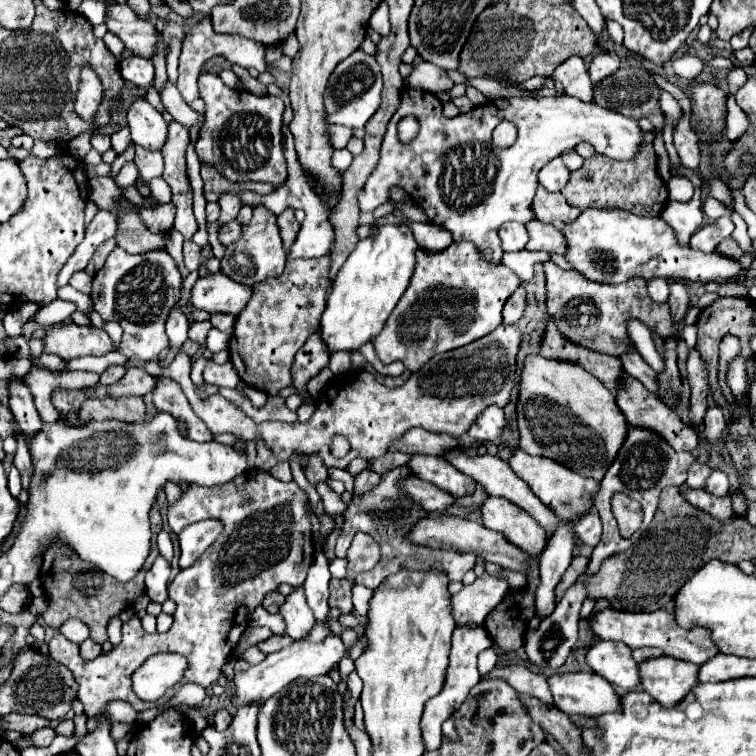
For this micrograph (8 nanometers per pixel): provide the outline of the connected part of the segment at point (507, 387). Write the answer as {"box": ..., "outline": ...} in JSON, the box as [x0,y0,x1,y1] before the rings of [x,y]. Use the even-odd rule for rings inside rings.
{"box":[145,324,523,468],"outline":[[[501,324],[497,326],[493,332],[489,332],[487,336],[463,346],[463,348],[457,348],[457,350],[451,350],[451,352],[445,352],[445,354],[437,354],[433,358],[433,370],[419,370],[419,372],[413,372],[407,382],[401,386],[401,388],[385,388],[381,386],[369,372],[357,372],[357,374],[347,374],[343,378],[339,378],[339,382],[335,382],[329,392],[325,394],[325,398],[319,402],[315,414],[307,420],[307,422],[295,422],[295,424],[285,424],[285,422],[263,422],[263,424],[253,424],[251,418],[247,418],[235,404],[231,404],[229,400],[225,400],[221,394],[215,394],[207,400],[201,400],[193,382],[190,378],[191,372],[191,358],[185,353],[179,353],[174,361],[166,366],[162,367],[157,361],[150,361],[145,363],[145,371],[154,376],[164,376],[175,380],[182,386],[187,400],[191,402],[193,406],[193,412],[207,424],[207,428],[213,432],[213,434],[221,434],[221,432],[231,432],[235,436],[243,436],[245,440],[253,440],[255,436],[261,438],[265,442],[267,448],[271,448],[271,452],[275,454],[275,458],[279,462],[285,462],[289,460],[293,454],[317,454],[323,458],[325,466],[327,468],[347,468],[349,462],[357,456],[361,458],[379,458],[383,456],[389,446],[399,440],[409,428],[413,426],[419,426],[419,428],[425,428],[429,432],[435,432],[435,434],[451,434],[451,436],[463,436],[467,432],[467,428],[471,428],[471,424],[475,424],[479,412],[483,412],[483,408],[495,404],[499,408],[505,408],[507,402],[511,400],[511,390],[515,386],[515,372],[517,372],[517,352],[519,352],[519,346],[521,346],[521,338],[523,338],[523,332],[517,324],[513,326],[507,326],[507,324]],[[335,434],[343,434],[349,442],[351,442],[351,452],[343,458],[343,460],[337,460],[331,456],[329,452],[329,442]]]}

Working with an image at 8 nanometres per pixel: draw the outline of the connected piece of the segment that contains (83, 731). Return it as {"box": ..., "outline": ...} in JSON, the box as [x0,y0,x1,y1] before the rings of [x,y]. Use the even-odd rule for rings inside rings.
{"box":[73,713,88,741],"outline":[[[84,713],[80,715],[75,715],[73,717],[73,721],[75,724],[74,735],[77,741],[83,739],[88,733],[86,728],[87,720],[88,720],[88,717]]]}

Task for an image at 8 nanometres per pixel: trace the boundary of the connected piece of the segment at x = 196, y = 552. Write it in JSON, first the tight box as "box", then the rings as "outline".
{"box":[179,520,223,568],"outline":[[[201,520],[183,528],[183,532],[179,534],[179,542],[181,542],[179,566],[181,568],[191,566],[215,542],[221,528],[223,524],[219,520]]]}

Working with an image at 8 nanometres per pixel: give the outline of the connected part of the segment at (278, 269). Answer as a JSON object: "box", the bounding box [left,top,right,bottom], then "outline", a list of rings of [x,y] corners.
{"box":[221,206,287,286],"outline":[[[255,206],[251,220],[241,230],[241,238],[225,248],[225,256],[221,258],[221,270],[225,276],[229,276],[239,284],[255,286],[269,276],[281,276],[285,268],[285,260],[287,260],[287,252],[281,244],[277,216],[263,206]]]}

